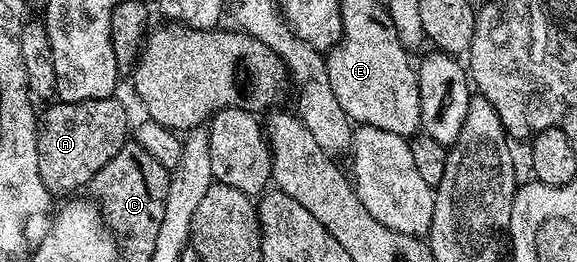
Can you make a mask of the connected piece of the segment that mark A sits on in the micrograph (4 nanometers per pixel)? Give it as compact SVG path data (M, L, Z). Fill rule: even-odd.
M112 95L106 97L104 101L60 101L56 100L54 103L48 104L47 109L42 110L39 117L39 134L37 135L37 163L41 171L41 179L45 183L48 193L58 195L58 193L67 193L63 195L75 195L79 188L90 186L93 175L97 175L97 171L101 171L101 167L105 167L105 163L109 163L109 159L113 159L113 155L117 155L117 151L121 151L121 147L128 144L129 141L129 125L127 129L127 109L118 101L118 96Z

